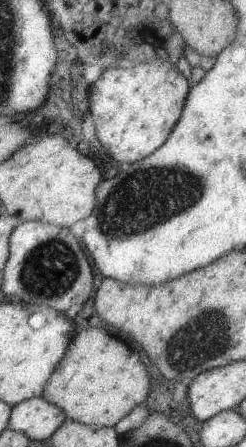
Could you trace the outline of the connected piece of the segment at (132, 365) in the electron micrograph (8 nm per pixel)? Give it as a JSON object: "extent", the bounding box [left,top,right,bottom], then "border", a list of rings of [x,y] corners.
{"extent":[41,328,151,428],"border":[[[103,328],[79,330],[57,370],[49,376],[41,396],[61,408],[67,420],[83,426],[115,428],[115,424],[145,402],[151,392],[149,372],[139,358],[137,352],[129,350],[127,344],[113,338]]]}

